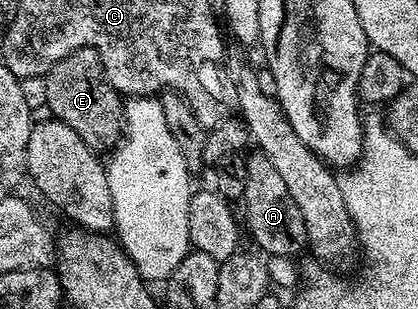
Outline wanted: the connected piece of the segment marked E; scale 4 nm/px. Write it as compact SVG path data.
M92 47L79 48L56 62L43 84L49 113L70 126L92 151L109 151L123 137L123 97L109 82L101 56Z

